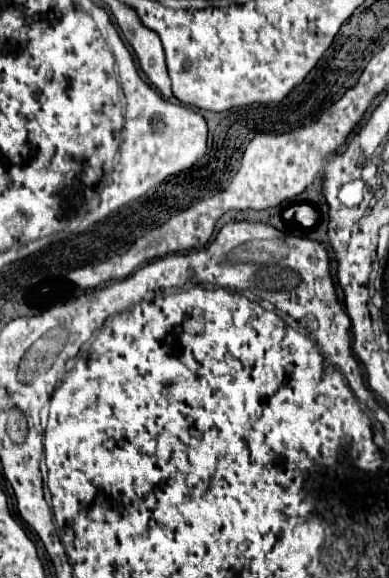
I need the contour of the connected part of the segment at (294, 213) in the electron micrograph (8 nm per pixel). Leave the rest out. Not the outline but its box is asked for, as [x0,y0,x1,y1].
[282,204,320,229]

